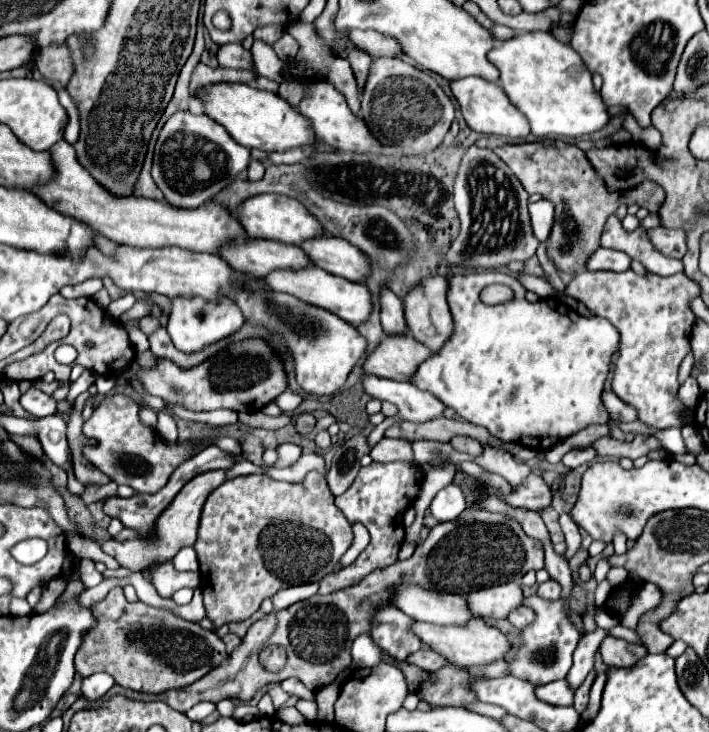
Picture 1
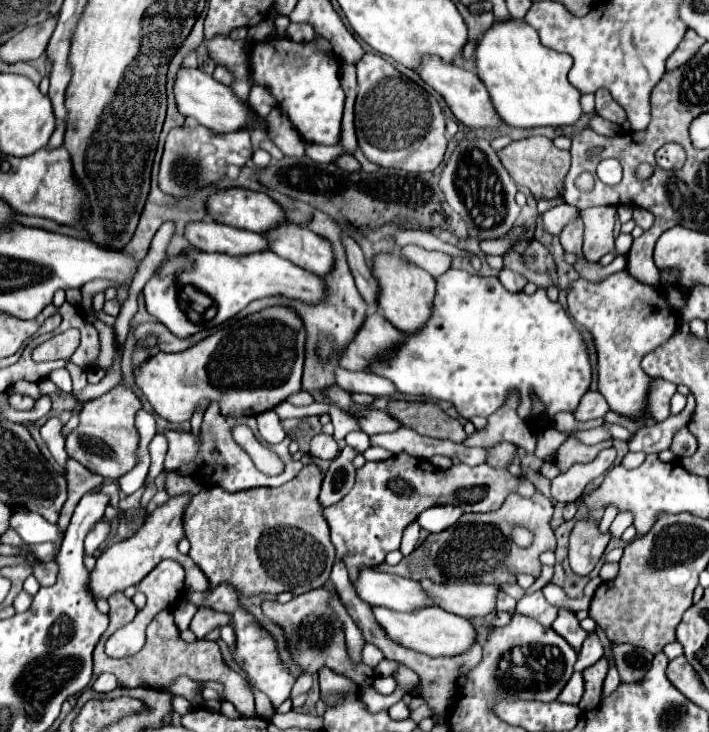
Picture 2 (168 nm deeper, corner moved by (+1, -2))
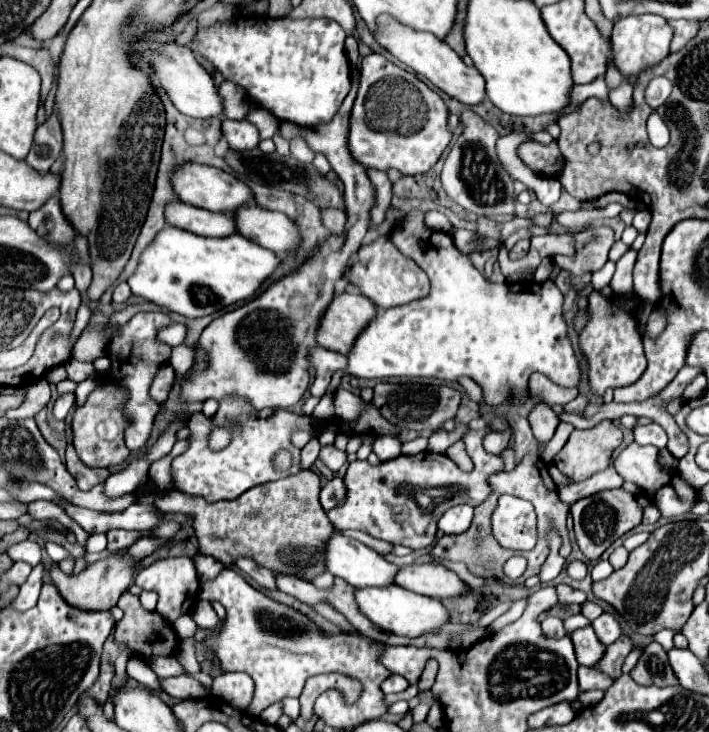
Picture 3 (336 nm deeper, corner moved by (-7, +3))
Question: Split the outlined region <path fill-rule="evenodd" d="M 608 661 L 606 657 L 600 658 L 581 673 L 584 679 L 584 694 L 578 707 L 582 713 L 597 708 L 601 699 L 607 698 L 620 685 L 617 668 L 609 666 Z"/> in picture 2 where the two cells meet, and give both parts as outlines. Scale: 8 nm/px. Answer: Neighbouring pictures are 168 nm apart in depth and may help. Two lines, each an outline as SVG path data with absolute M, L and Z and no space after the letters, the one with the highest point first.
M606 657L600 658L593 666L581 673L584 679L584 694L578 707L582 713L593 710L600 705L603 683L609 670L608 661Z
M609 666L609 670L606 674L606 678L603 683L603 690L601 692L601 699L607 698L610 693L613 693L620 685L621 680L619 678L617 668L615 666Z

